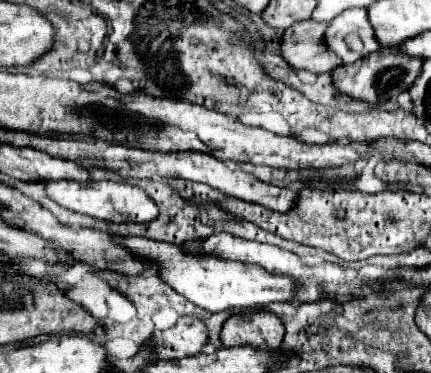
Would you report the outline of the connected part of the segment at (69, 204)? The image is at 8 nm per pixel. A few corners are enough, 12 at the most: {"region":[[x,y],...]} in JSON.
{"region":[[48,181],[46,195],[94,219],[148,223],[158,207],[128,183]]}

